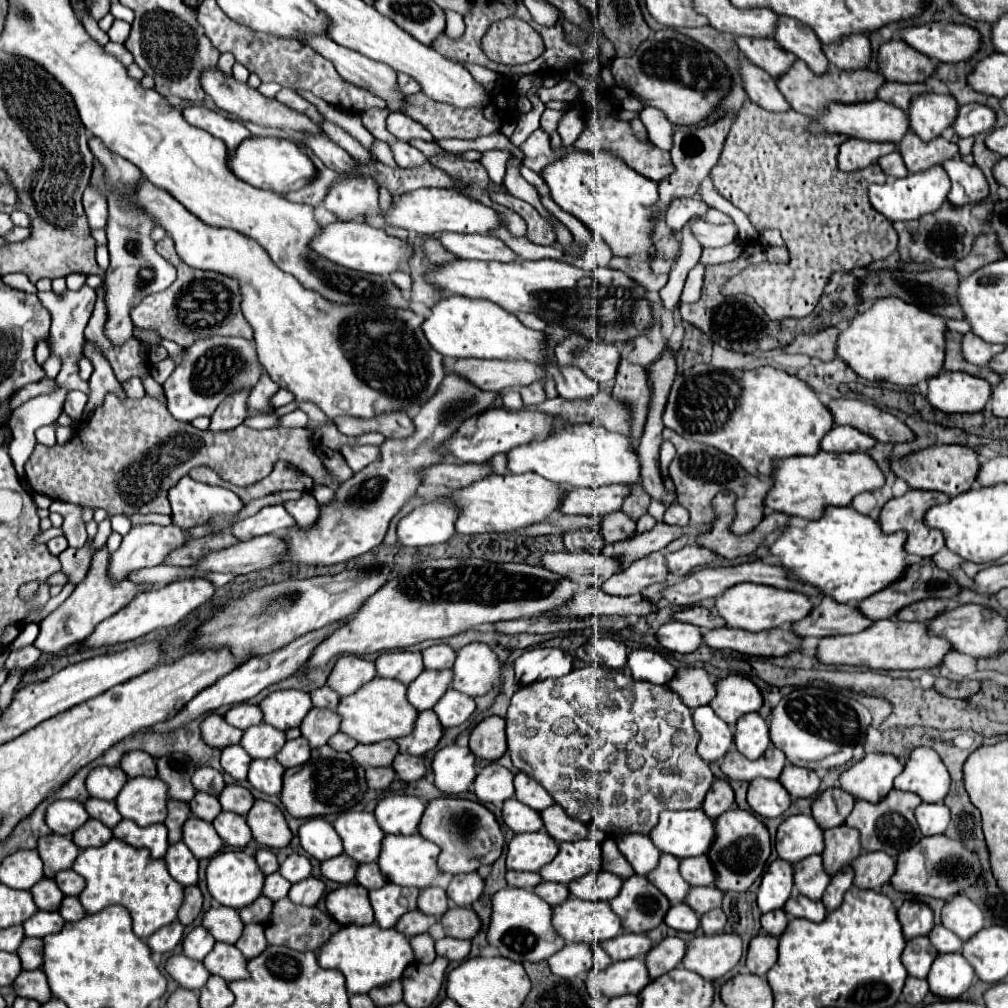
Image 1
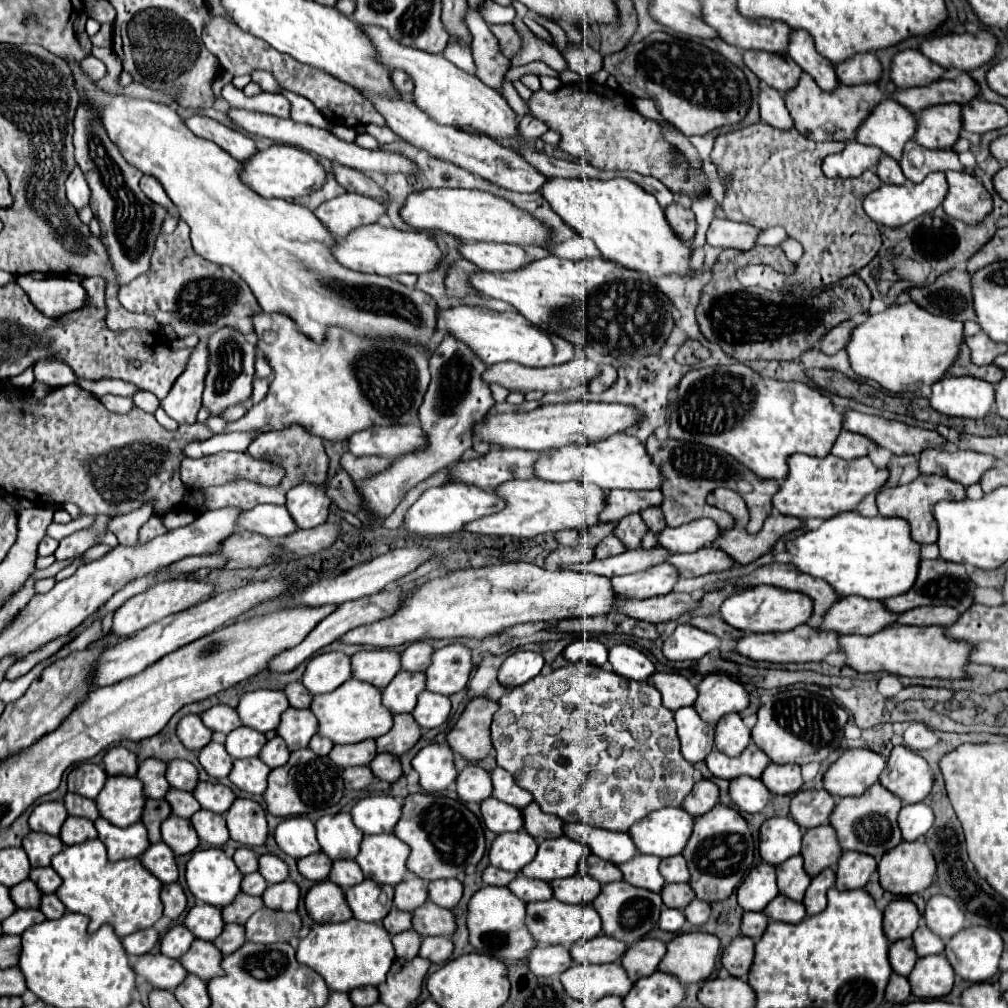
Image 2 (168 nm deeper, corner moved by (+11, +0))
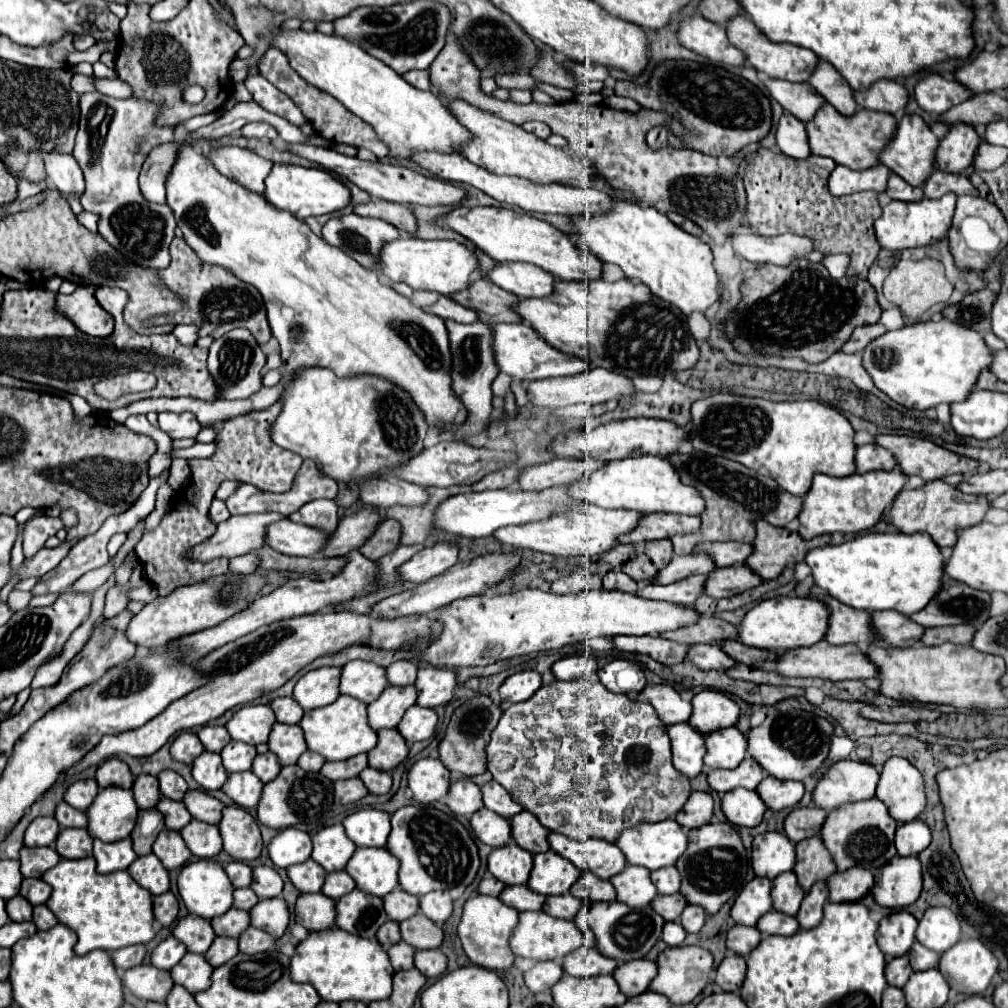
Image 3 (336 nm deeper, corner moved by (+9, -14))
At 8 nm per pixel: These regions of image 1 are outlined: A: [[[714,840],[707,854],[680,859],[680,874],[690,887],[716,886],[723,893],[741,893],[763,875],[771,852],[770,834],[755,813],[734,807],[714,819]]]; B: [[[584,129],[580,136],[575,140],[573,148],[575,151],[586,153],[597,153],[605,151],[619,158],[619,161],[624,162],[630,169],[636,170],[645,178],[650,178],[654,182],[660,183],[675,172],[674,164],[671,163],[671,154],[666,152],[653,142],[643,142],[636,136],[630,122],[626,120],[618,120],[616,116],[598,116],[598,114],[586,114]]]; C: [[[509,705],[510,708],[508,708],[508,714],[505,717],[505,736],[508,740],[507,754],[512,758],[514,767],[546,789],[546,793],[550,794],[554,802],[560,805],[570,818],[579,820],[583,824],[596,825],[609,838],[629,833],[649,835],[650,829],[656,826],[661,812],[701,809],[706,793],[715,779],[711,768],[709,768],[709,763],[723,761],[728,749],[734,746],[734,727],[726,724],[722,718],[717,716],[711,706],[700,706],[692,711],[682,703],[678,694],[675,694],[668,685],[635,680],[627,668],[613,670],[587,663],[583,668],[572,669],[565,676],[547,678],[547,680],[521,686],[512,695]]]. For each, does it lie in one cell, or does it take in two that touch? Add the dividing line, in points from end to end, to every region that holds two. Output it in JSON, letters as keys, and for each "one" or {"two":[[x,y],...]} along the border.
{"A":{"two":[[705,854],[714,872],[713,885]]},"B":"one","C":{"two":[[693,711],[692,722],[698,734],[696,751],[704,760],[709,762]]}}

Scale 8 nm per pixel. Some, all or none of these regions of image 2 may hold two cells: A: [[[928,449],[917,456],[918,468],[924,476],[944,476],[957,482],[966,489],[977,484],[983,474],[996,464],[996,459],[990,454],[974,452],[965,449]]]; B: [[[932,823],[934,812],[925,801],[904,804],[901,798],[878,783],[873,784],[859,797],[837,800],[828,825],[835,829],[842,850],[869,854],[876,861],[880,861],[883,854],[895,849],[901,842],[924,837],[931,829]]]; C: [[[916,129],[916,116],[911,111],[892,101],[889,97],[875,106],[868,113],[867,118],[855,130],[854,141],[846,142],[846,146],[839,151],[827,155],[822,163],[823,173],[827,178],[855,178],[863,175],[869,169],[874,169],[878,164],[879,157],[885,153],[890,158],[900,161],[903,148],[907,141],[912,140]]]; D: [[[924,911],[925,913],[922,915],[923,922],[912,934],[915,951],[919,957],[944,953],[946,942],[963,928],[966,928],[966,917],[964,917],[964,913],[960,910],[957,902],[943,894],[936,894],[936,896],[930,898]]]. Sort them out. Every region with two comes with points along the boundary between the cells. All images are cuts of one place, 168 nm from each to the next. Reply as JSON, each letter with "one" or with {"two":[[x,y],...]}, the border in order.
{"A":"one","B":{"two":[[905,804],[897,814],[898,827],[904,840]]},"C":{"two":[[854,141],[875,145],[884,152]]},"D":{"two":[[922,922],[934,932],[945,942]]}}

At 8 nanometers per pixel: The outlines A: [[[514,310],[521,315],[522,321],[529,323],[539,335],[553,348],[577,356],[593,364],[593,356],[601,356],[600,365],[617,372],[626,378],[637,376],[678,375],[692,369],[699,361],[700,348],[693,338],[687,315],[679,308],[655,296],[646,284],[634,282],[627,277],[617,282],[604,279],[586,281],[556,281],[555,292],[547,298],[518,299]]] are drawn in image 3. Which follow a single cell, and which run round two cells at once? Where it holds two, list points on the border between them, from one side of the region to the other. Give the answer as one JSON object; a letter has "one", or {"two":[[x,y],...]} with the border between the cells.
{"A":"one"}

